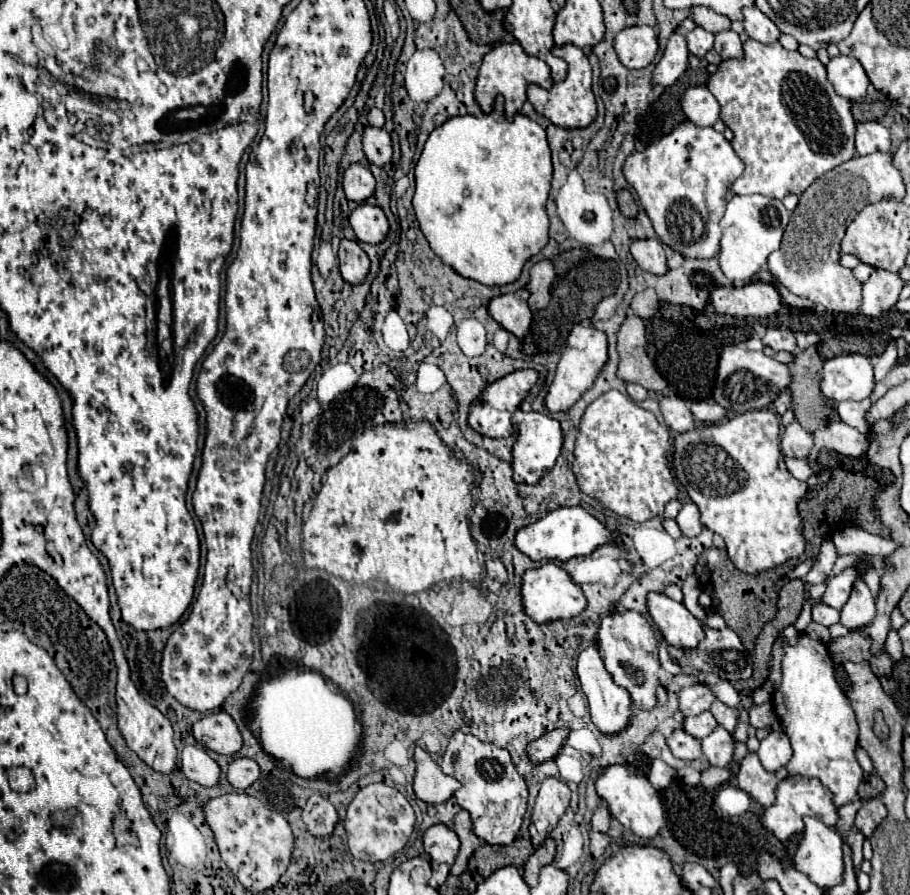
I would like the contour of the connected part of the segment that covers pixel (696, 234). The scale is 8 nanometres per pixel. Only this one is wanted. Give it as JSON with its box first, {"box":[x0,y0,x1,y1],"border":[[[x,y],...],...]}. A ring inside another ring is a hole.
{"box":[623,121,743,259],"border":[[[683,121],[669,135],[647,145],[643,151],[631,153],[625,159],[623,175],[627,183],[633,185],[633,189],[637,191],[639,203],[651,219],[657,237],[685,257],[703,259],[717,255],[717,245],[721,241],[719,219],[725,213],[723,199],[729,191],[729,185],[743,173],[743,169],[743,161],[735,155],[731,143],[721,133],[717,133],[713,127],[697,127],[691,121]]]}

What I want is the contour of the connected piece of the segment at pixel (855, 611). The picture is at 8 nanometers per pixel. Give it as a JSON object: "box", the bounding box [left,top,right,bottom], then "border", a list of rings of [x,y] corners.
{"box":[841,579,877,629],"border":[[[859,579],[853,585],[849,601],[841,609],[841,625],[845,625],[847,629],[857,629],[857,627],[863,627],[863,625],[871,623],[877,611],[875,611],[875,607],[871,611],[871,607],[869,607],[867,601],[875,601],[875,597],[869,591],[867,583],[863,579]]]}

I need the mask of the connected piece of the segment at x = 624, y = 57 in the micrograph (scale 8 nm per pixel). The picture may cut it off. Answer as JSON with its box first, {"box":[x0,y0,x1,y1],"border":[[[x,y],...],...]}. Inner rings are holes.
{"box":[613,25,657,69],"border":[[[647,25],[625,27],[615,35],[613,47],[625,67],[641,69],[647,67],[657,55],[657,33],[653,31],[653,27]]]}

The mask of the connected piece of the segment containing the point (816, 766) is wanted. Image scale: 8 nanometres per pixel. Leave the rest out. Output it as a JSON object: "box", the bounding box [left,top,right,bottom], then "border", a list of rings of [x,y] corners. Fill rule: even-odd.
{"box":[773,633,863,805],"border":[[[801,633],[797,643],[785,645],[783,651],[783,681],[773,691],[773,709],[793,747],[787,771],[789,775],[821,779],[833,793],[833,805],[847,805],[857,799],[857,787],[863,779],[863,769],[855,757],[859,727],[851,701],[835,679],[833,661],[825,643]]]}

